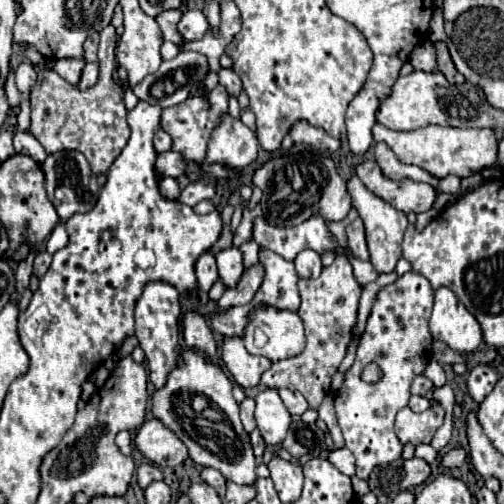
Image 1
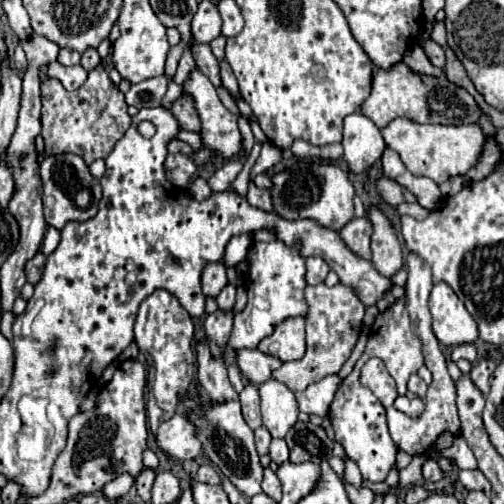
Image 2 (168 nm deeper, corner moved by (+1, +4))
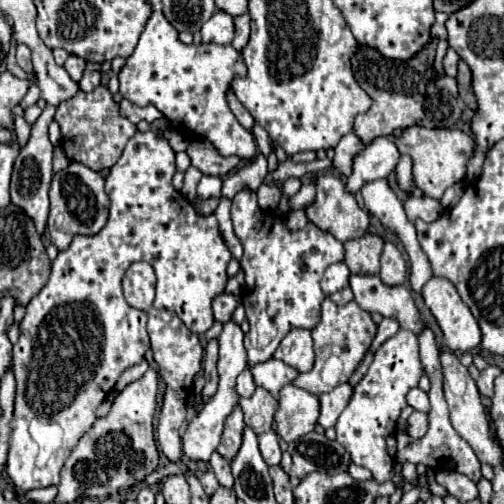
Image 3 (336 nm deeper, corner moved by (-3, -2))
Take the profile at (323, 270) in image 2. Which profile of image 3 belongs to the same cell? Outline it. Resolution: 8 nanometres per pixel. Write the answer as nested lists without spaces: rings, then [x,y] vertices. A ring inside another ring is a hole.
[[[332,263],[332,265],[328,265],[326,271],[324,271],[324,277],[320,281],[322,291],[326,295],[332,295],[334,291],[346,287],[348,285],[348,275],[350,275],[350,271],[348,271],[348,267],[344,263]]]

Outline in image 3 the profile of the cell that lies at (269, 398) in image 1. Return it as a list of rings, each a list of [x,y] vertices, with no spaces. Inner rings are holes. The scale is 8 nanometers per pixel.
[[[286,385],[280,389],[278,395],[278,407],[276,407],[276,427],[278,435],[290,443],[296,441],[298,437],[310,433],[316,425],[320,411],[318,397],[296,387],[296,385]]]

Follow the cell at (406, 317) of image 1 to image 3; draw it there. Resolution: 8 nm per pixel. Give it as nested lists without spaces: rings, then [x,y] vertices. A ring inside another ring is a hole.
[[[400,327],[394,337],[378,347],[368,373],[354,387],[346,409],[338,417],[336,441],[346,447],[352,463],[370,469],[372,479],[378,483],[386,483],[392,477],[392,467],[396,463],[396,421],[406,407],[406,393],[418,385],[422,373],[418,339],[412,331]]]

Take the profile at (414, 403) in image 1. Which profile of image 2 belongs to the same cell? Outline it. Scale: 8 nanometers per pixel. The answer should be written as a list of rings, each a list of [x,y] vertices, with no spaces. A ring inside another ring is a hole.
[[[404,395],[404,397],[398,397],[398,399],[396,399],[394,407],[396,407],[398,411],[406,413],[408,417],[418,417],[418,415],[422,415],[422,411],[424,411],[424,401],[418,399],[418,397],[408,399],[408,397]]]

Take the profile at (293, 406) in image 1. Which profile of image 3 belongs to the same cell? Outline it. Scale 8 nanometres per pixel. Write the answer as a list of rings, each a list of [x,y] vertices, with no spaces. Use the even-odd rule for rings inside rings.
[[[342,383],[338,387],[334,387],[330,393],[322,393],[318,399],[320,399],[320,417],[318,417],[318,423],[328,429],[328,427],[334,427],[342,409],[346,407],[346,403],[350,401],[352,397],[352,387],[348,383]]]

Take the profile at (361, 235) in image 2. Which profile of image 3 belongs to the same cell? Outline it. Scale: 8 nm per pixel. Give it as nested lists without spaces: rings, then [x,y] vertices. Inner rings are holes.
[[[366,233],[358,239],[350,239],[344,243],[344,251],[346,251],[344,263],[352,273],[374,275],[380,271],[378,259],[382,253],[382,245],[384,241],[374,233]]]

